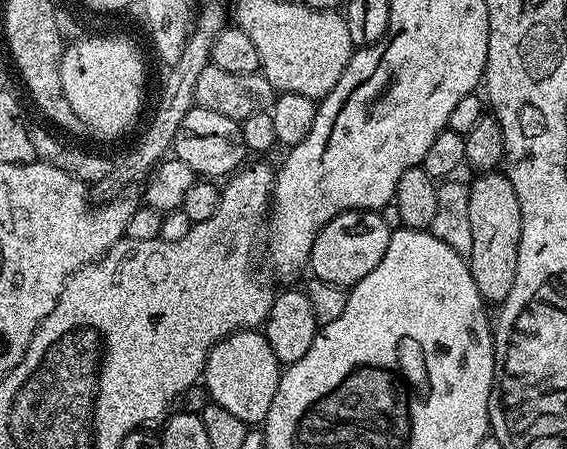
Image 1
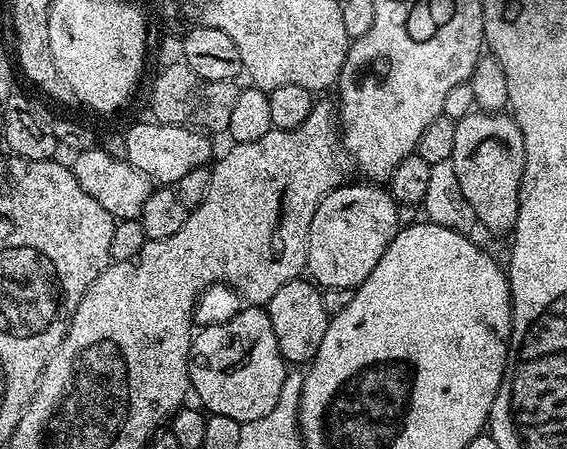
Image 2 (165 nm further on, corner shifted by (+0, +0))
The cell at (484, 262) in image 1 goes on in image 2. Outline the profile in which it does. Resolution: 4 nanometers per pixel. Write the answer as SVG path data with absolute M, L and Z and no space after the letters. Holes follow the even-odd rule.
M473 110L469 116L456 121L454 130L454 154L451 158L454 175L458 178L458 186L462 186L462 195L466 202L474 206L474 214L482 218L489 233L511 233L516 226L518 206L520 205L520 183L524 173L524 135L518 122L504 112L482 112Z

